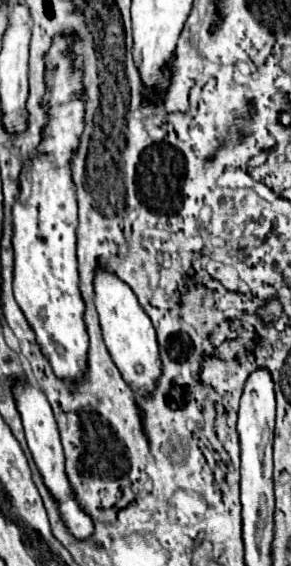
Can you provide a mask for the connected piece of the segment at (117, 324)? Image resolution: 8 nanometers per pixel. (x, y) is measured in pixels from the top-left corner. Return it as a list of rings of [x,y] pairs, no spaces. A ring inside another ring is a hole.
[[[98,269],[94,279],[96,289],[96,309],[100,315],[100,325],[104,333],[104,343],[110,351],[110,357],[118,371],[124,375],[124,381],[132,387],[136,397],[152,395],[152,387],[156,387],[156,379],[160,379],[160,353],[156,343],[156,331],[152,327],[150,317],[138,305],[132,289],[122,283],[116,275]]]

